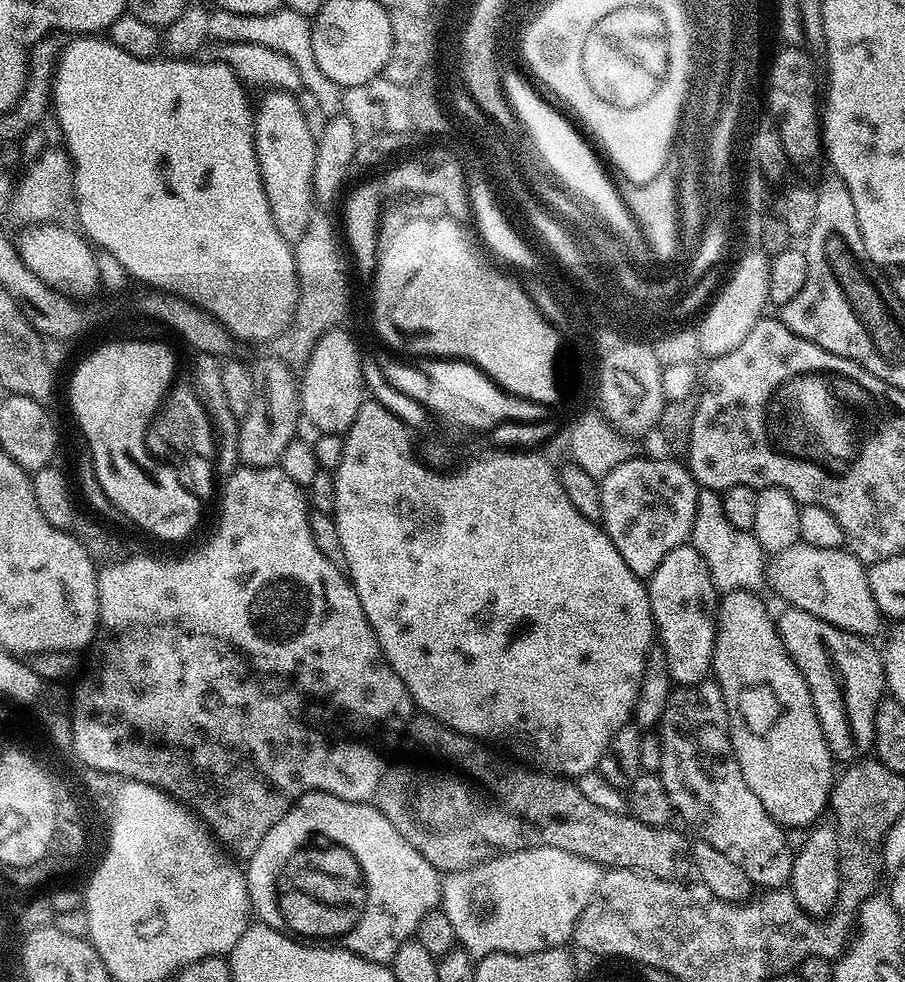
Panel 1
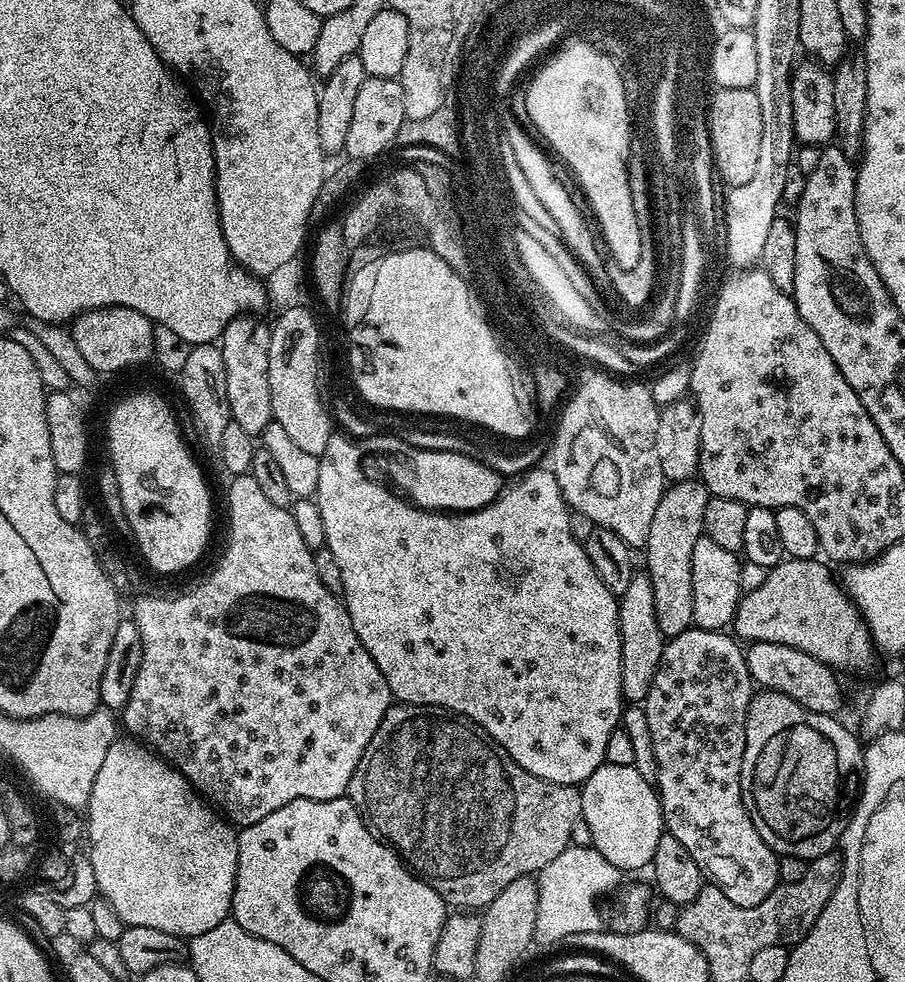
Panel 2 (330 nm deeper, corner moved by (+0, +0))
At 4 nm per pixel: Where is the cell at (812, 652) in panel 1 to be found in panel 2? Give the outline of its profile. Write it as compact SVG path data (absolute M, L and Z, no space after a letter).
M752 642L747 645L744 657L753 685L761 689L786 694L786 698L794 698L794 702L811 712L836 714L844 704L840 684L836 681L837 673L827 664L818 662L818 658L794 646L782 646L778 642Z

